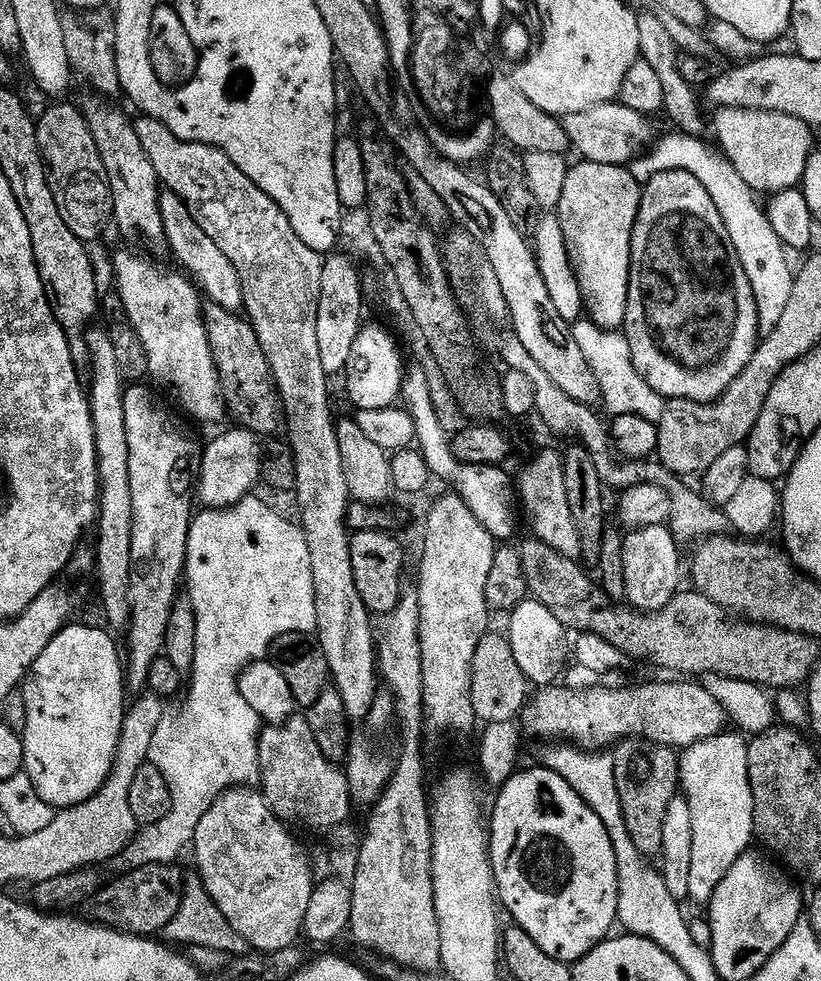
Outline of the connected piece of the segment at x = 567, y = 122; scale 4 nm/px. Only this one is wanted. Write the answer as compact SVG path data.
M621 102L600 105L597 109L577 116L567 117L563 121L563 131L567 139L589 160L589 165L619 164L631 165L637 156L645 151L644 143L648 140L648 124L642 112L626 107Z

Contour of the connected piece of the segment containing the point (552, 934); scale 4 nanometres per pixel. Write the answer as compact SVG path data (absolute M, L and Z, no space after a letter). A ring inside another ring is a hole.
M539 766L533 772L524 772L513 775L511 779L504 784L500 793L500 804L504 809L500 812L500 820L492 820L490 824L490 847L492 849L492 869L496 875L496 887L498 889L498 899L508 912L513 916L515 923L522 929L526 930L526 934L530 934L530 938L534 938L534 942L548 956L554 954L562 954L562 962L579 962L580 952L584 952L584 948L588 948L588 944L592 944L592 940L602 938L604 928L609 928L608 920L616 920L612 917L612 908L618 912L621 911L622 902L616 896L616 884L612 884L612 880L616 880L621 873L618 871L620 867L620 856L616 853L616 844L612 841L613 833L607 824L601 818L595 809L580 796L578 790L570 783L566 782L566 778L562 778L558 773L553 772L547 766Z

